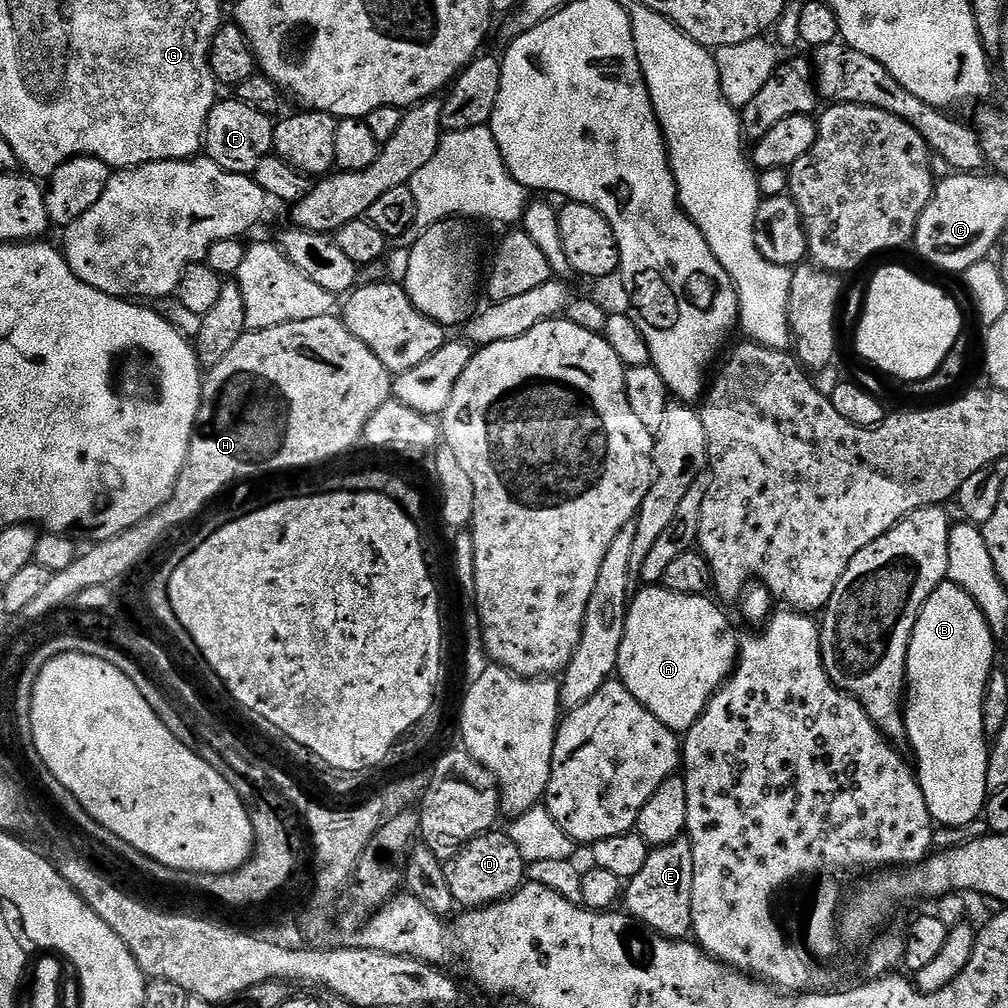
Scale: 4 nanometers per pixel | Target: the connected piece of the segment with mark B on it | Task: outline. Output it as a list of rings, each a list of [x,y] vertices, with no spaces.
[[[951,582],[939,584],[934,590],[934,594],[930,594],[930,598],[922,606],[918,622],[912,631],[910,638],[910,646],[908,647],[908,678],[906,681],[906,703],[903,705],[904,710],[904,730],[906,733],[907,743],[912,743],[912,752],[916,755],[914,759],[914,771],[920,781],[920,789],[926,798],[926,806],[930,810],[933,821],[937,825],[940,824],[944,828],[964,828],[967,824],[972,824],[975,820],[981,819],[984,811],[984,805],[990,795],[987,788],[987,768],[990,744],[983,732],[983,704],[984,696],[987,694],[988,679],[994,669],[992,659],[996,656],[996,644],[992,641],[994,629],[988,622],[988,618],[982,614],[982,610],[974,602],[974,598],[970,598],[970,594],[966,594],[966,590],[962,590],[959,586]]]

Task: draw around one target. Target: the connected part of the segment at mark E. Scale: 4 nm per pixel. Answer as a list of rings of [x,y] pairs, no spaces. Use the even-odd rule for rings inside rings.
[[[681,838],[670,842],[666,846],[661,848],[652,848],[649,851],[648,857],[646,858],[646,866],[642,866],[642,871],[638,874],[634,874],[634,878],[627,881],[626,887],[622,892],[622,904],[626,909],[627,915],[631,916],[633,921],[639,922],[643,927],[651,930],[655,935],[667,936],[669,940],[683,940],[685,937],[692,932],[692,899],[694,898],[694,850],[692,849],[692,844],[686,838]]]

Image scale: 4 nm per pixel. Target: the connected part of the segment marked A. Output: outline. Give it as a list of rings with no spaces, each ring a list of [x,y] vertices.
[[[663,586],[641,589],[637,596],[635,593],[631,597],[628,605],[622,650],[618,650],[618,676],[650,714],[657,716],[673,732],[684,734],[698,722],[714,693],[720,691],[721,684],[732,675],[738,659],[738,636],[736,640],[732,624],[723,612],[725,609],[715,599],[708,600],[707,595],[687,596]]]

